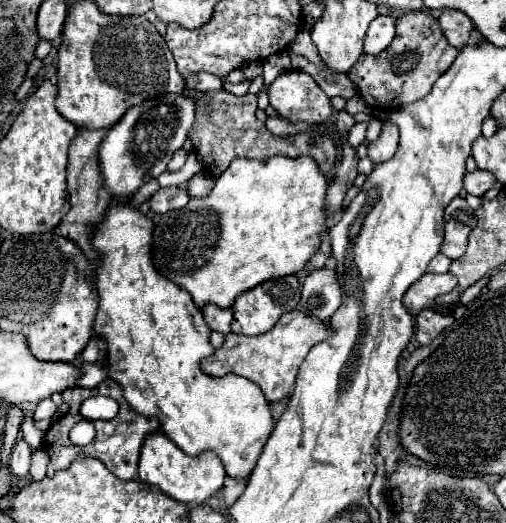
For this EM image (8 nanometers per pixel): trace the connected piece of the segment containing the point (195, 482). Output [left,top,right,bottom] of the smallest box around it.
[138,432,226,504]

